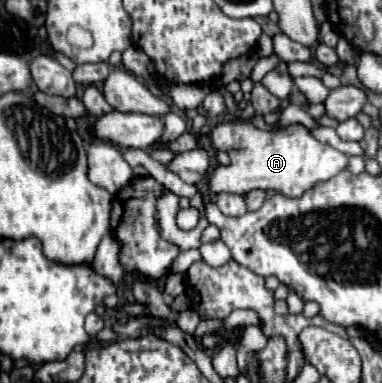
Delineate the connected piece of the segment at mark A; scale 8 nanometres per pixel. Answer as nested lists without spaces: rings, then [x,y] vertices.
[[[248,120],[222,122],[212,130],[212,142],[218,150],[228,152],[230,164],[216,166],[208,176],[210,194],[218,192],[234,192],[236,196],[244,196],[252,190],[272,190],[290,198],[302,196],[314,188],[314,184],[326,182],[334,178],[338,172],[346,170],[348,158],[346,154],[318,144],[316,138],[304,126],[288,126],[280,132],[268,132],[252,126]]]

